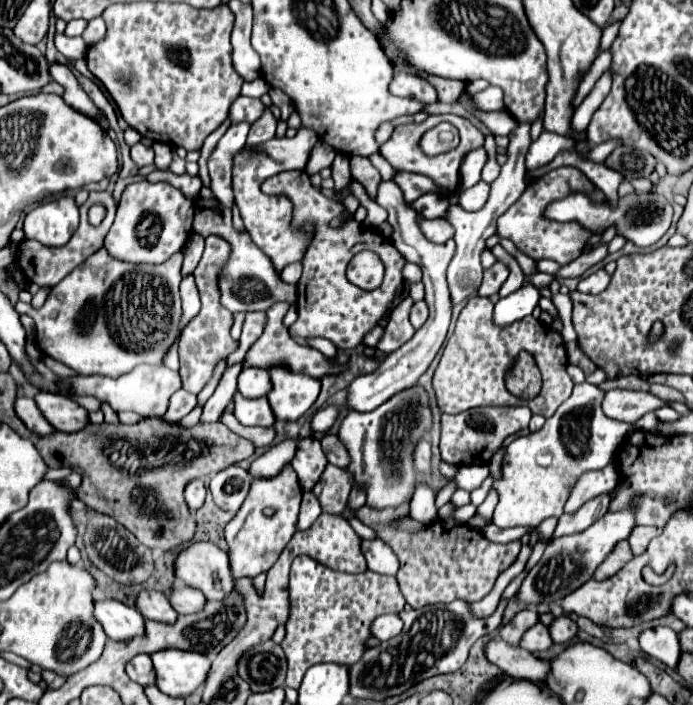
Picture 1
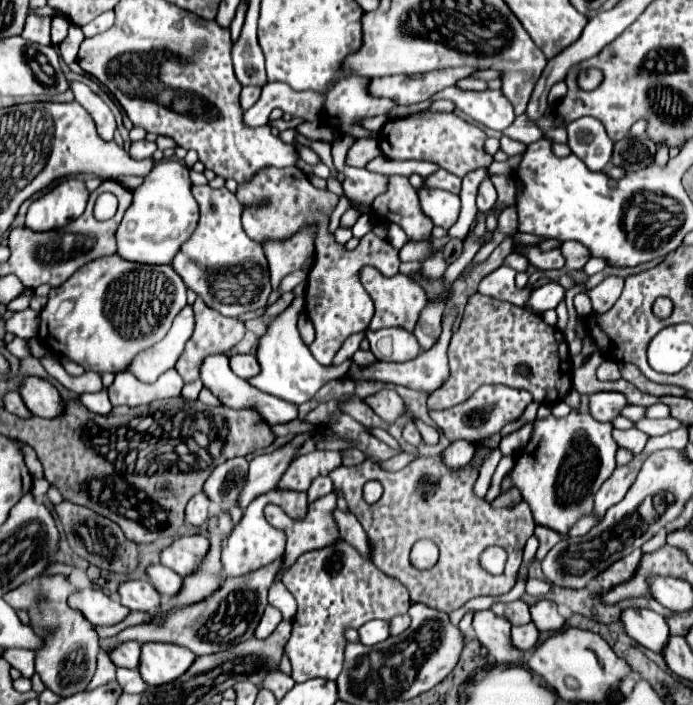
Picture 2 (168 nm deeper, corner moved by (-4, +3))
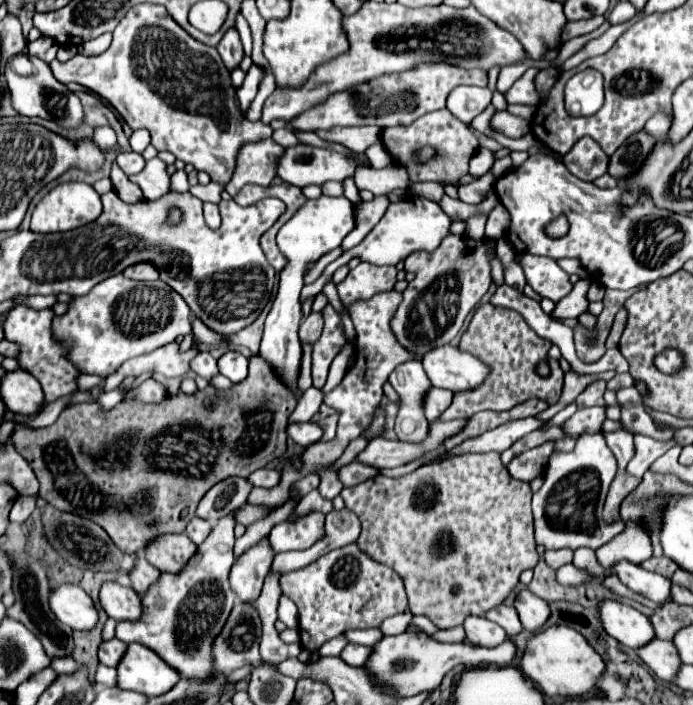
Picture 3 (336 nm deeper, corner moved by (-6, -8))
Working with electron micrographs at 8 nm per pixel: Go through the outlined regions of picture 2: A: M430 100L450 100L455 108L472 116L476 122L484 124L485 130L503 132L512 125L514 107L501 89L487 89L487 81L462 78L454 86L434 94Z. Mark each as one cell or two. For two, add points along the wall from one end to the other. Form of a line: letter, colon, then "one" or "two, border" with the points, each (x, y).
A: two, border (455, 85), (464, 89), (486, 89)

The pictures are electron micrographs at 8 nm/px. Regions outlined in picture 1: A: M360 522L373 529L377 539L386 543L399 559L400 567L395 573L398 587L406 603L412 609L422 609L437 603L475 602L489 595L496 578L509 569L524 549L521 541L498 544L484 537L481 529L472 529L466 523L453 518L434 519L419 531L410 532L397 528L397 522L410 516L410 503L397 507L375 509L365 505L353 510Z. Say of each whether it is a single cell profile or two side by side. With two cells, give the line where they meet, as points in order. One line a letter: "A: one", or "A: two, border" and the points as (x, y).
A: one

